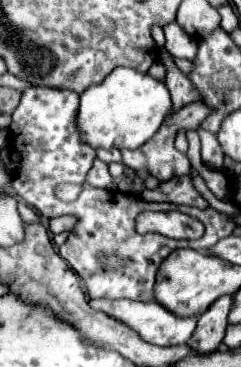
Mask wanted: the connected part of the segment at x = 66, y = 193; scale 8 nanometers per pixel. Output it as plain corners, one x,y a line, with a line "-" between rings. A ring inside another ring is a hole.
60,184
56,188
56,197
58,197
59,199
62,199
63,201
70,202
75,200
78,197
81,189
82,189
82,186
80,185
76,185
76,187
68,186
68,188
61,188
61,184

